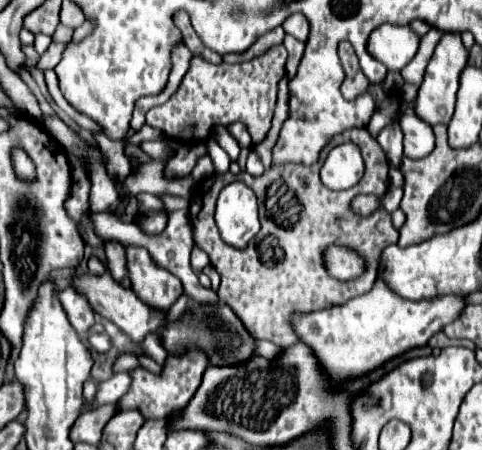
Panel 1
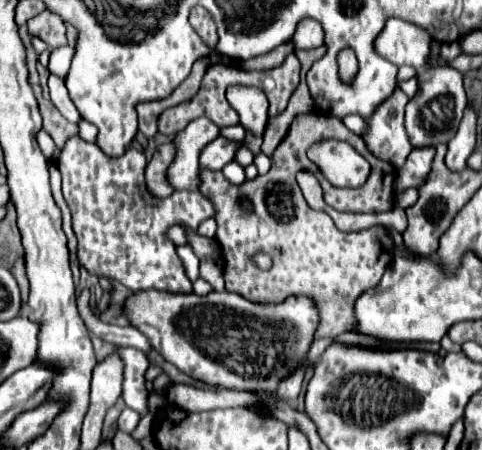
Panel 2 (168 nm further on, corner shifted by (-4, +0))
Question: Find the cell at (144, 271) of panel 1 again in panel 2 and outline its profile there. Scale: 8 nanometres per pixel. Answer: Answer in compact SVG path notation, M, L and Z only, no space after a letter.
M78 135L66 141L66 147L62 149L56 165L62 173L62 191L64 199L70 205L74 231L78 237L78 261L90 275L116 279L132 291L146 291L146 289L158 289L170 293L192 291L192 281L186 277L184 265L176 255L176 245L172 243L172 239L168 239L166 231L174 225L196 231L202 221L214 217L212 201L208 201L200 191L176 191L166 199L154 197L144 181L146 157L142 151L128 149L122 157L108 157L100 151L96 143L86 143Z

